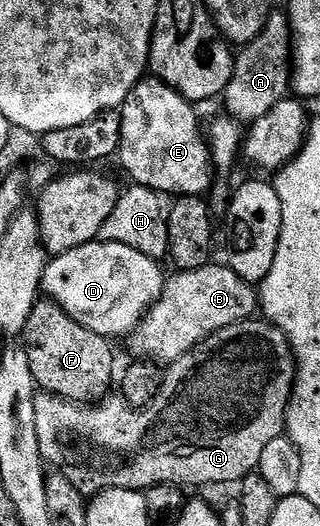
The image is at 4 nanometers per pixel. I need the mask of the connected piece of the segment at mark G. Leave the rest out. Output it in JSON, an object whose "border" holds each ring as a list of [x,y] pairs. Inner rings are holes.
{"border":[[[261,317],[242,319],[235,325],[227,325],[227,329],[219,329],[211,337],[204,339],[195,349],[191,349],[183,357],[168,364],[155,396],[150,403],[144,404],[142,415],[137,415],[138,408],[120,394],[110,393],[100,401],[74,401],[62,395],[53,395],[50,391],[42,390],[35,397],[35,433],[39,437],[41,458],[50,468],[56,469],[65,479],[85,497],[93,497],[111,487],[127,487],[133,491],[144,492],[147,487],[160,483],[172,483],[175,487],[205,487],[208,483],[240,484],[241,480],[257,471],[259,457],[263,449],[267,449],[267,441],[275,441],[275,437],[285,435],[289,417],[289,402],[293,396],[293,383],[297,380],[297,361],[293,358],[293,350],[289,339],[277,326]]]}

